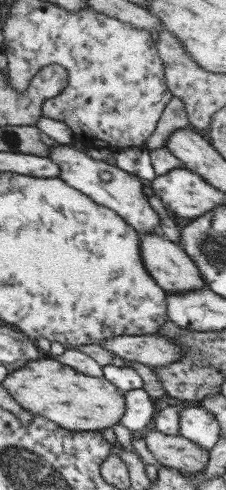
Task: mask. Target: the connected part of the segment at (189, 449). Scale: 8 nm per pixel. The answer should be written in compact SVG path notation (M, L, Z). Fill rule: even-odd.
M149 428L141 438L147 450L162 466L191 473L199 472L207 466L208 450L186 440L183 435L165 436Z

